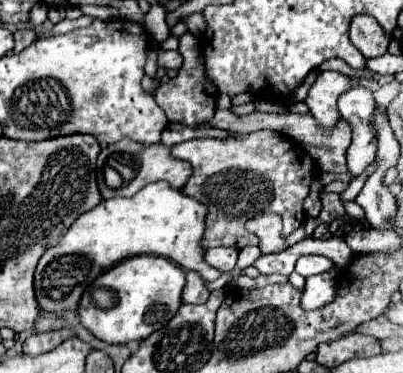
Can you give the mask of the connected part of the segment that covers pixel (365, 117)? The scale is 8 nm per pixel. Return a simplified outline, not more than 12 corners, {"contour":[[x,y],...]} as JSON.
{"contour":[[356,85],[338,99],[352,127],[348,171],[362,175],[376,157],[370,89]]}

